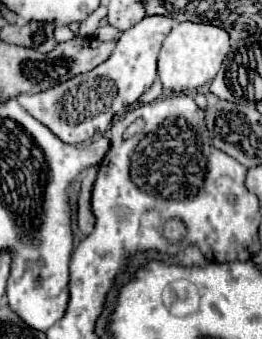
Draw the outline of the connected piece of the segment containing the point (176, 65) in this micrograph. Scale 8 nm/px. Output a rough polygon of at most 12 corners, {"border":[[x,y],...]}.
{"border":[[177,22],[159,54],[165,90],[211,82],[229,52],[213,24]]}

